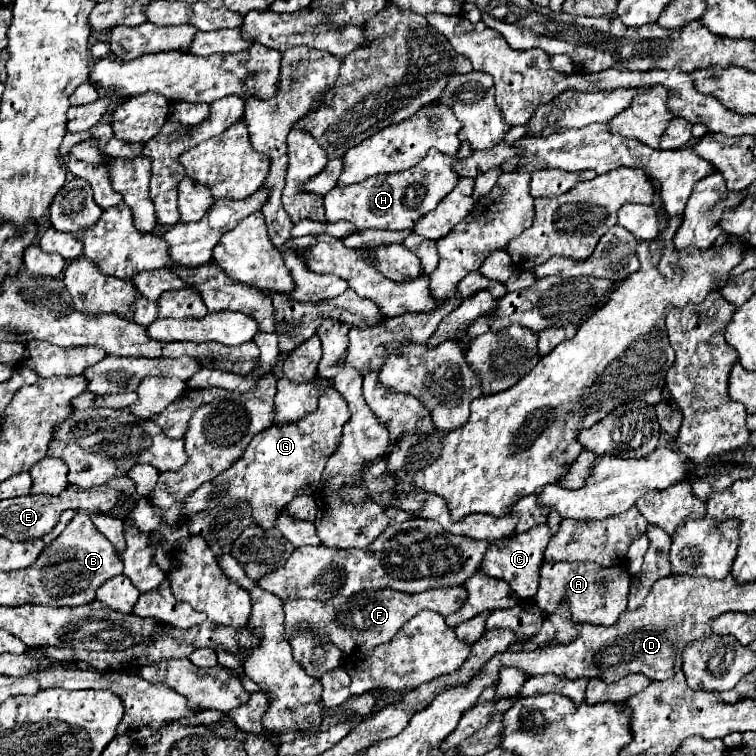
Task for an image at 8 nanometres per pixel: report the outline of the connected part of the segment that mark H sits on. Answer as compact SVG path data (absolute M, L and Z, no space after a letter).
M464 144L460 146L456 158L440 154L438 150L430 150L430 154L424 160L420 160L420 164L400 174L386 174L386 176L382 174L352 186L334 188L324 196L326 218L328 222L340 222L340 220L352 222L358 230L366 230L366 228L412 230L424 214L432 212L438 206L438 202L454 190L458 182L458 174L452 170L452 164L456 160L466 158L470 152L472 150Z

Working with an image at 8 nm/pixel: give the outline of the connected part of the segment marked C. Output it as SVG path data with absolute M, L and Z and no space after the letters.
M546 524L534 526L528 532L514 532L508 538L496 540L496 546L488 548L488 554L484 554L484 562L480 564L480 570L492 578L506 580L510 588L520 596L520 598L534 598L538 590L538 578L540 578L540 566L544 558L546 544L550 540L550 528Z

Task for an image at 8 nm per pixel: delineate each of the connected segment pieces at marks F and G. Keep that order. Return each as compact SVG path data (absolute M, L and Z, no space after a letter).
M450 586L440 590L424 590L420 594L400 594L398 590L364 590L360 594L354 594L352 598L336 596L332 600L320 602L320 600L288 600L284 602L284 614L286 614L286 638L292 638L296 634L296 628L300 622L308 622L316 634L330 636L332 644L344 650L346 654L362 654L368 652L388 640L422 610L432 610L440 616L448 616L462 608L466 602L466 588L464 586Z
M328 388L318 402L316 412L308 414L304 422L298 422L296 426L272 426L260 432L242 458L234 462L226 472L222 472L216 480L206 482L200 486L186 502L184 506L172 506L170 510L162 512L166 524L178 524L186 522L192 514L214 508L218 504L224 504L228 500L250 500L254 518L258 526L272 528L276 514L298 494L314 494L320 476L324 470L324 464L328 460L328 454L336 450L340 442L340 430L348 422L350 410L340 392L334 388Z

